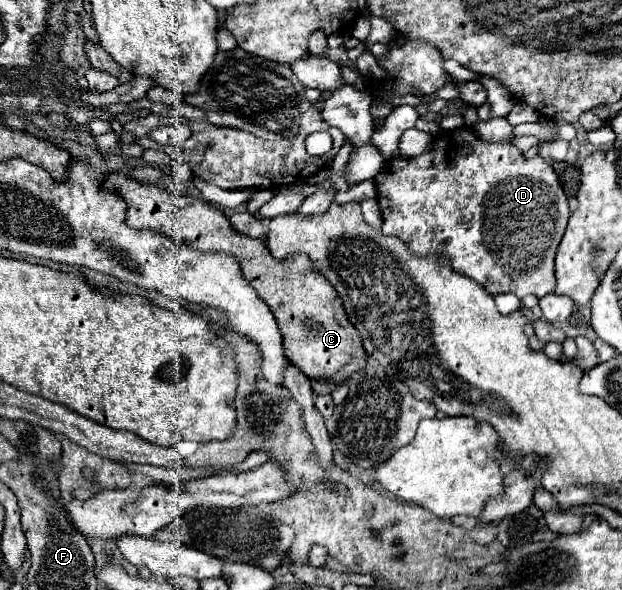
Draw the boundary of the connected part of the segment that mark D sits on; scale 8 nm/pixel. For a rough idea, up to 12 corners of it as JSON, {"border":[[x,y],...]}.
{"border":[[441,132],[375,176],[383,234],[543,298],[569,204],[541,156]]}

